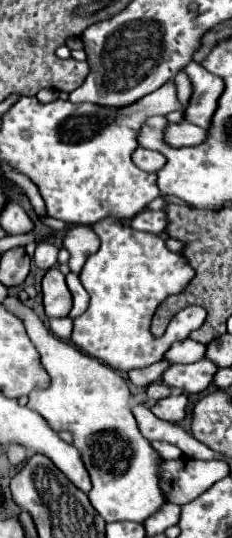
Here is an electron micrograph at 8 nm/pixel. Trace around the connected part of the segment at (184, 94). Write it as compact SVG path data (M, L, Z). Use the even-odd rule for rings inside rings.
M183 71L177 73L177 77L173 77L171 83L177 87L177 97L179 97L179 101L181 101L183 105L187 105L189 97L191 97L191 85L189 85L189 79L185 77L185 73L183 73Z

